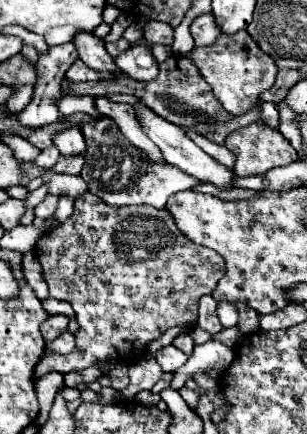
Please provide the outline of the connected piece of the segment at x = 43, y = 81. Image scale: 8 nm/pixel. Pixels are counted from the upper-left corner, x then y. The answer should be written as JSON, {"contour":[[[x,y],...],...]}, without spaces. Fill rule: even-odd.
{"contour":[[[74,43],[48,47],[48,53],[44,53],[36,63],[36,89],[32,103],[18,115],[18,121],[26,125],[26,129],[40,129],[50,123],[56,123],[60,119],[60,111],[56,107],[56,97],[62,93],[62,81],[64,73],[68,71],[70,63],[78,59]]]}

